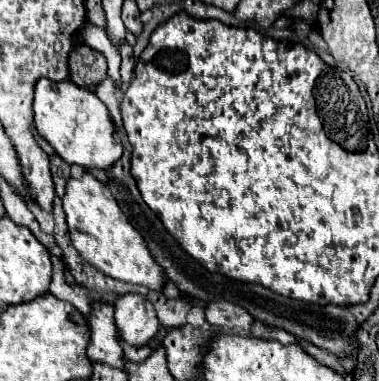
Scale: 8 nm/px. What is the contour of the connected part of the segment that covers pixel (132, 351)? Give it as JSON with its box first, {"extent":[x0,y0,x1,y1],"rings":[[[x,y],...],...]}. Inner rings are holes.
{"extent":[118,338,152,360],"rings":[[[118,338],[118,342],[124,350],[124,356],[130,360],[144,360],[144,356],[148,356],[148,352],[152,352],[150,346],[128,346],[122,338]]]}

